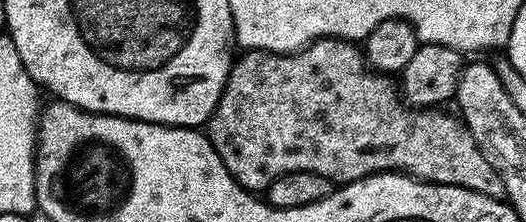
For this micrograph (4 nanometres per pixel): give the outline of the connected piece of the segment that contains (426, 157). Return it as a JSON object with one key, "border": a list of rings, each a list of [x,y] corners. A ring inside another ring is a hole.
{"border":[[[316,38],[303,50],[296,50],[293,54],[274,54],[268,50],[248,50],[240,55],[240,58],[238,55],[232,61],[231,71],[219,97],[217,108],[205,123],[205,133],[210,138],[211,147],[217,152],[217,156],[221,156],[225,168],[239,181],[244,190],[248,192],[266,191],[267,186],[273,180],[277,180],[277,176],[289,172],[317,172],[317,176],[325,176],[332,184],[356,182],[371,174],[402,172],[425,182],[436,182],[442,186],[460,186],[490,198],[502,199],[506,195],[507,189],[501,176],[495,171],[493,164],[489,164],[489,160],[485,160],[481,148],[477,148],[467,125],[454,113],[452,113],[453,115],[446,114],[446,109],[443,108],[412,108],[406,105],[398,85],[388,75],[373,72],[367,65],[364,51],[356,43],[348,42],[346,38]]]}

